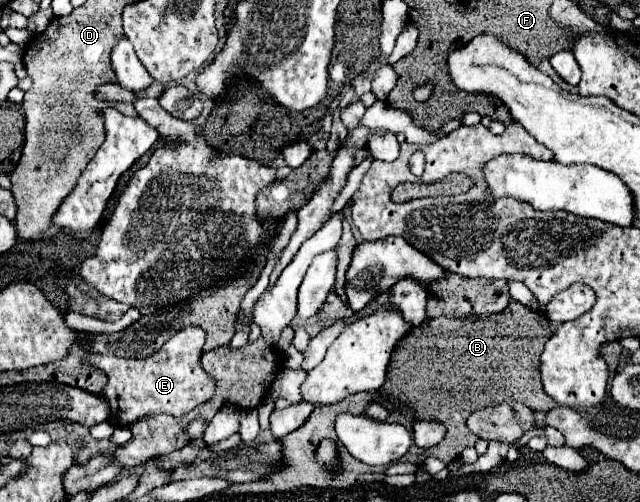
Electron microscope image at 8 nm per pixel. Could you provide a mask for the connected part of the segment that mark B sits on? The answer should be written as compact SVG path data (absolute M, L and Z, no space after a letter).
M513 301L513 313L495 313L493 317L467 317L467 319L451 319L451 317L437 317L425 321L421 327L415 327L415 331L401 341L401 345L393 351L391 363L389 363L389 377L385 385L381 387L383 393L395 395L401 401L405 401L409 407L417 411L421 419L435 419L441 423L447 433L441 443L429 449L421 449L417 445L411 445L409 453L403 457L403 461L421 465L427 457L437 457L445 463L457 459L465 447L473 447L477 437L467 429L467 417L485 407L493 407L499 403L523 403L533 411L551 411L557 407L557 403L545 393L543 383L539 379L539 355L543 353L545 343L553 331L549 329L549 319L533 311L517 301Z

